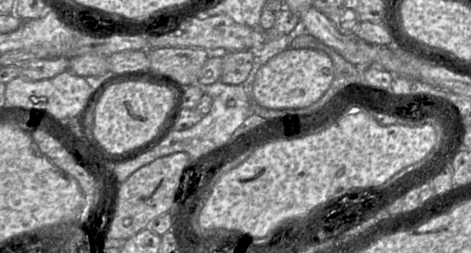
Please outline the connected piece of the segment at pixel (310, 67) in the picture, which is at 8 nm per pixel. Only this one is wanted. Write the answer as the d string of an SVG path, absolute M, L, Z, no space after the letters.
M287 48L260 67L251 84L251 99L268 109L305 108L326 93L333 79L333 62L326 53L308 48Z

